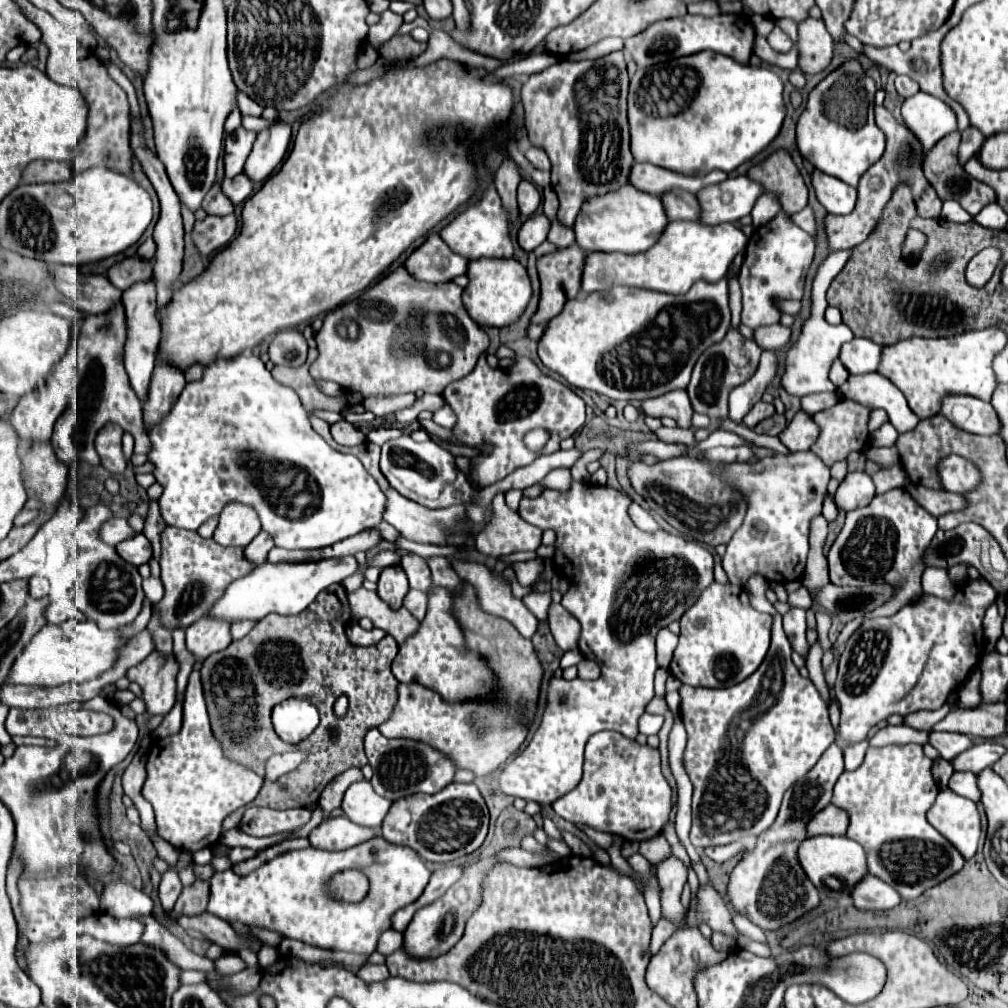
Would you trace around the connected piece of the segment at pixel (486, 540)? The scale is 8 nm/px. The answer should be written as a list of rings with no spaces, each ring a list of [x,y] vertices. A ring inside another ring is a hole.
[[[497,493],[491,503],[491,517],[477,535],[477,551],[489,557],[535,551],[541,545],[541,531],[505,505],[505,495]]]

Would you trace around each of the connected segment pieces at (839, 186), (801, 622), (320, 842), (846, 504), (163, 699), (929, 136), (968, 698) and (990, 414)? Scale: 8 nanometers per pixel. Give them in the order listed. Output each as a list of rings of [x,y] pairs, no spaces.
[[[815,169],[811,173],[811,185],[815,189],[817,201],[835,215],[847,215],[851,213],[851,209],[855,207],[857,201],[857,191],[855,187],[843,183],[841,179],[821,173],[819,169]]]
[[[791,609],[787,615],[783,615],[783,629],[785,629],[793,649],[807,659],[809,643],[805,639],[805,611],[803,609]]]
[[[327,817],[319,827],[315,827],[309,833],[309,843],[315,849],[323,851],[343,851],[349,847],[355,847],[375,835],[373,829],[359,827],[351,823],[347,817]]]
[[[849,473],[837,493],[833,495],[833,501],[837,505],[837,509],[841,511],[851,511],[857,507],[865,507],[871,503],[871,499],[875,497],[875,485],[871,481],[871,477],[867,473]]]
[[[153,651],[145,661],[141,661],[139,665],[135,665],[127,671],[127,679],[141,685],[143,701],[145,701],[149,713],[167,715],[175,705],[175,677],[177,677],[177,673],[179,673],[179,663],[173,653],[165,655],[161,651]]]
[[[915,93],[901,105],[905,127],[919,139],[921,147],[929,151],[941,137],[957,131],[955,113],[937,97],[929,93]]]
[[[973,669],[971,675],[967,677],[967,681],[959,687],[959,705],[975,707],[975,705],[981,703],[979,683],[981,683],[981,671],[979,669]]]
[[[947,395],[941,413],[959,429],[975,435],[997,435],[1001,425],[997,411],[991,403],[967,397],[967,395]]]

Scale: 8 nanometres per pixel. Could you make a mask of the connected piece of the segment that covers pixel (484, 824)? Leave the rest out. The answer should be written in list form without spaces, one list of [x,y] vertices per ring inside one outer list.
[[[449,783],[445,789],[425,795],[415,793],[393,801],[383,821],[383,837],[395,845],[417,851],[425,861],[445,863],[481,847],[489,827],[489,811],[473,783]]]

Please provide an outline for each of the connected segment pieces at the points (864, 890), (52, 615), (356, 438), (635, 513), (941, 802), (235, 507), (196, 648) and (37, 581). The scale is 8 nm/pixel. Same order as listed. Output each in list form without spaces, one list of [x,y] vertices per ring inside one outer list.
[[[865,875],[851,891],[853,905],[857,909],[871,909],[871,911],[887,911],[901,903],[899,893],[885,881],[873,875]]]
[[[55,601],[47,607],[45,611],[45,617],[49,623],[63,623],[67,619],[79,619],[83,621],[85,615],[75,607],[73,601]]]
[[[345,419],[337,421],[331,425],[331,435],[337,443],[341,445],[347,445],[347,447],[353,447],[353,445],[361,445],[365,441],[365,435],[351,423],[347,423]]]
[[[631,503],[631,505],[629,505],[629,517],[631,517],[633,523],[635,523],[639,529],[643,529],[643,531],[657,531],[657,529],[659,529],[657,521],[655,521],[641,505],[637,505],[637,503]]]
[[[941,789],[935,803],[927,811],[927,821],[965,857],[971,859],[977,851],[981,823],[977,805],[951,789]]]
[[[231,501],[223,507],[219,515],[219,525],[215,529],[213,539],[219,545],[229,547],[245,547],[253,541],[253,537],[261,531],[261,521],[257,511],[251,505]]]
[[[205,617],[187,627],[187,649],[201,661],[215,651],[227,649],[231,641],[231,623],[221,619]]]
[[[31,577],[29,579],[29,595],[31,597],[47,595],[47,581],[43,577]]]

